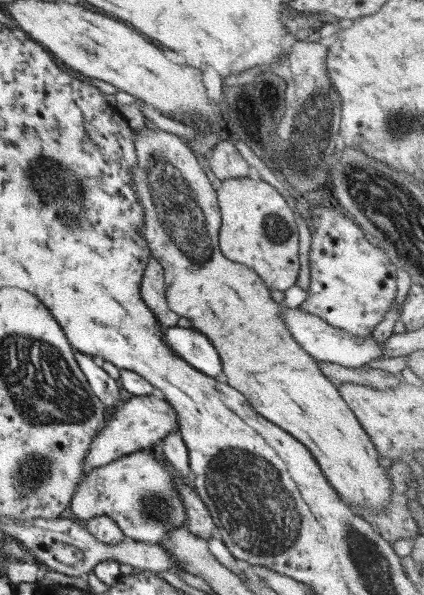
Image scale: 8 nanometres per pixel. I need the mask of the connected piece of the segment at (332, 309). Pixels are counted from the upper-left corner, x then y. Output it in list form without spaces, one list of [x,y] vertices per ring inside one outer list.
[[[330,204],[328,207],[324,205],[312,206],[310,208],[311,216],[311,242],[309,251],[309,263],[310,263],[310,287],[307,293],[306,300],[300,304],[299,309],[307,312],[308,314],[313,314],[314,316],[320,317],[325,320],[330,326],[334,328],[341,328],[345,332],[350,333],[350,335],[358,337],[366,337],[374,333],[374,329],[385,319],[385,314],[393,306],[395,302],[395,296],[397,292],[396,288],[396,270],[397,266],[388,258],[388,255],[382,248],[377,247],[370,238],[365,234],[365,232],[354,222],[351,218],[346,216],[333,207]]]

